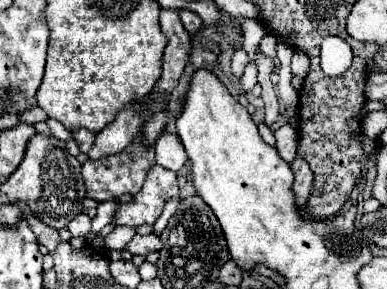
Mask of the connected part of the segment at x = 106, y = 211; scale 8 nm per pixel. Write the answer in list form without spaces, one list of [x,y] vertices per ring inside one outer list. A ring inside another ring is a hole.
[[[111,200],[111,202],[103,202],[103,204],[97,206],[97,216],[91,220],[91,232],[85,234],[85,240],[95,238],[95,236],[111,222],[113,212],[115,212],[115,208],[117,208],[117,202],[119,202],[119,200]]]

